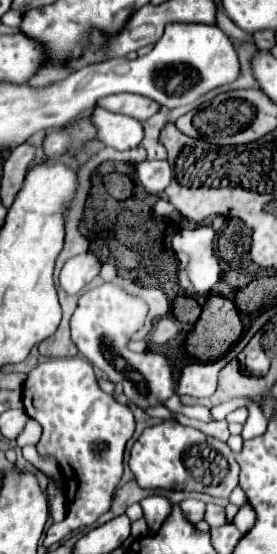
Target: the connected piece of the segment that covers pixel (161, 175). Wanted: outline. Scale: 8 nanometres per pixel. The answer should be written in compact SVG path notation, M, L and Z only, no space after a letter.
M144 161L136 165L140 183L148 193L162 193L172 181L172 167L168 161Z

